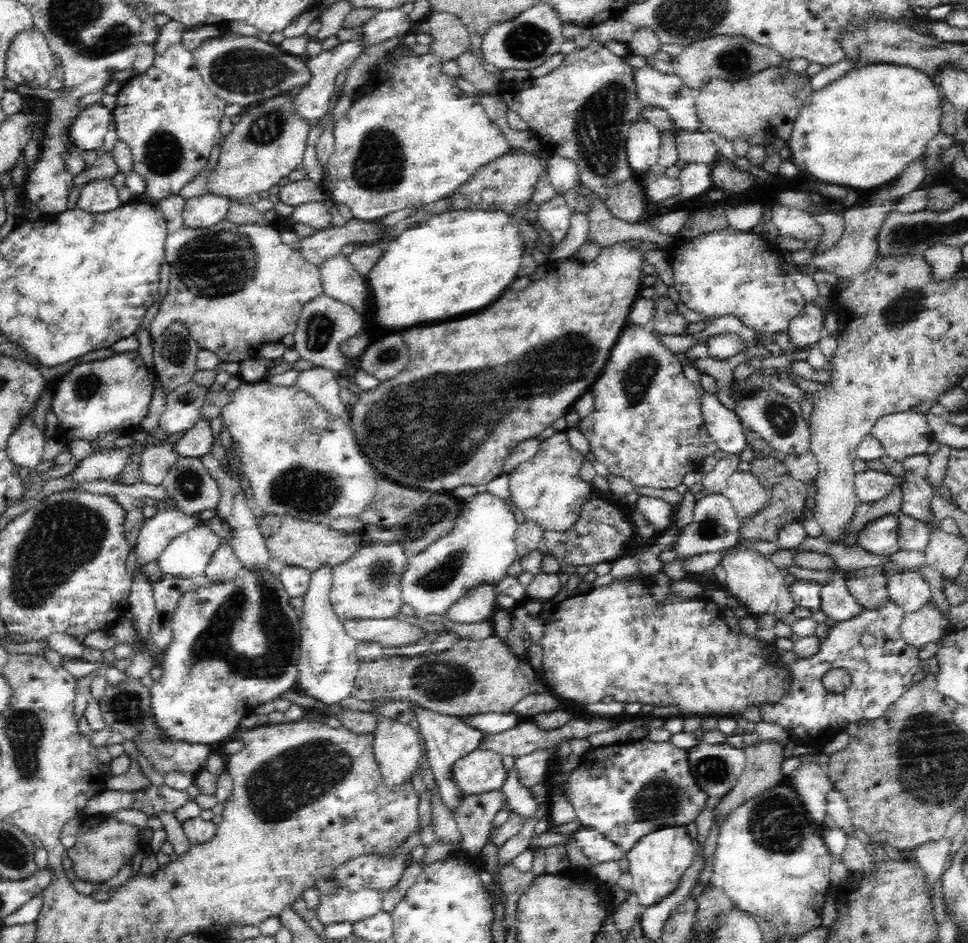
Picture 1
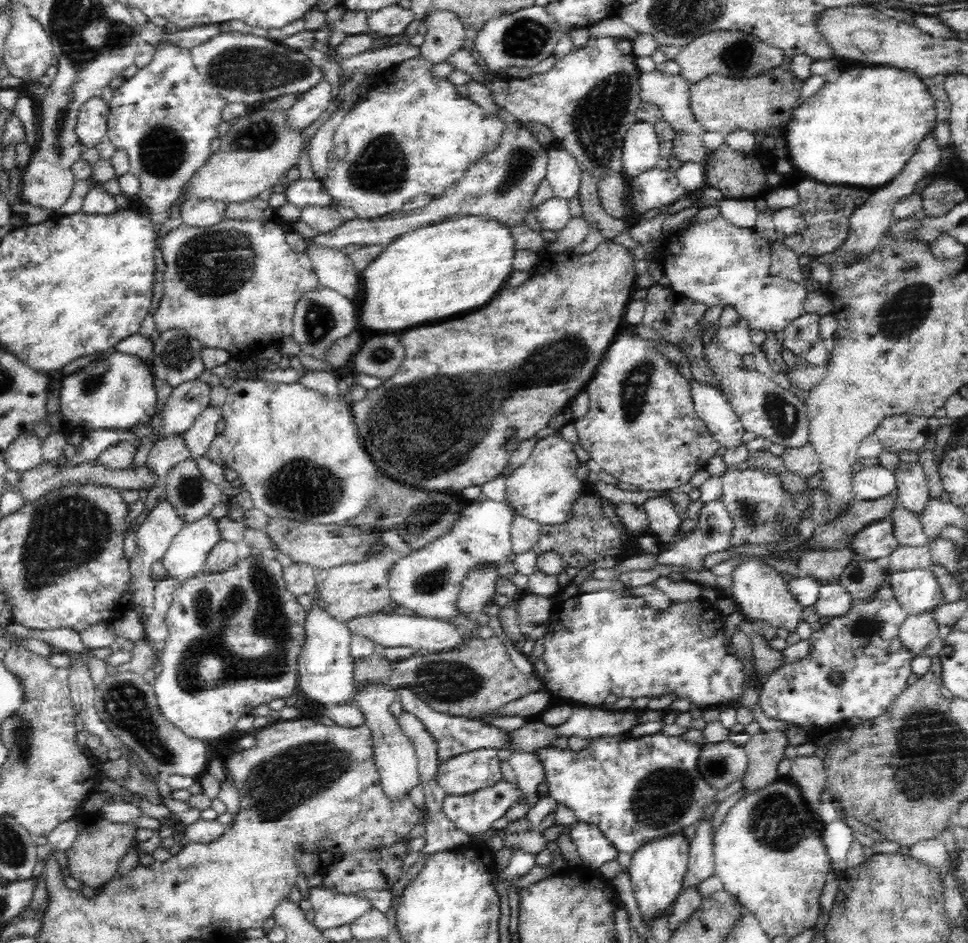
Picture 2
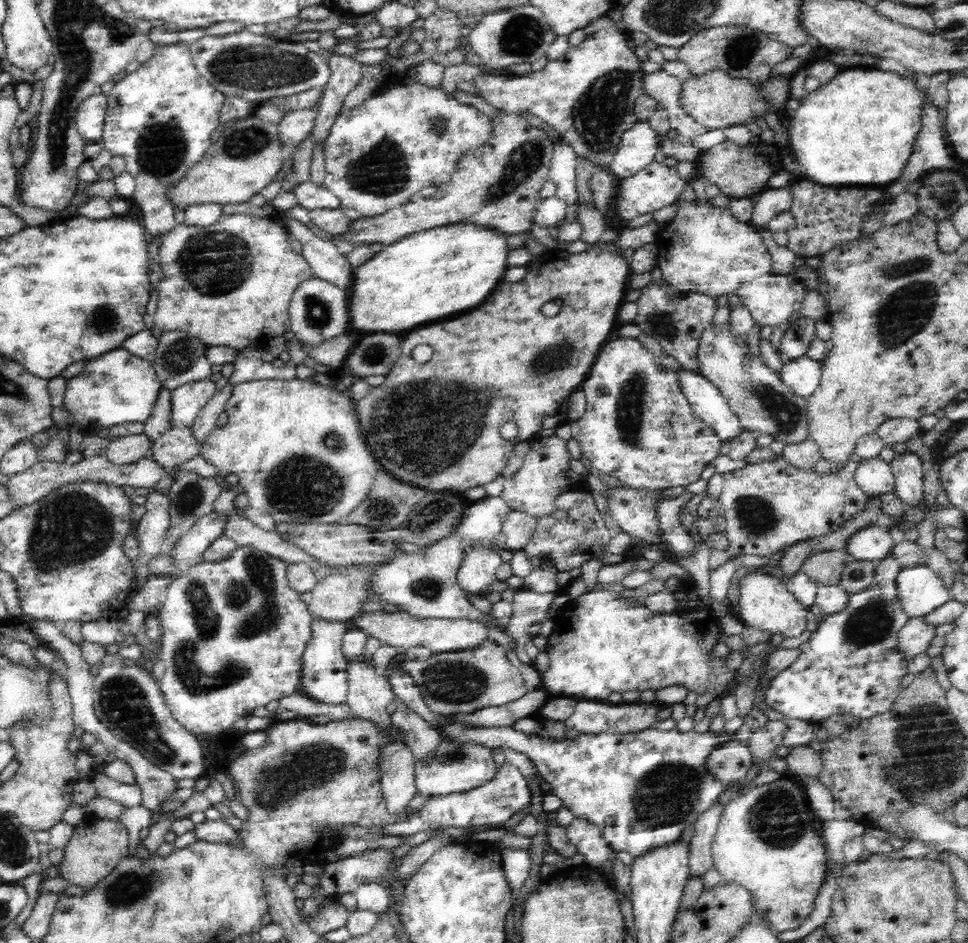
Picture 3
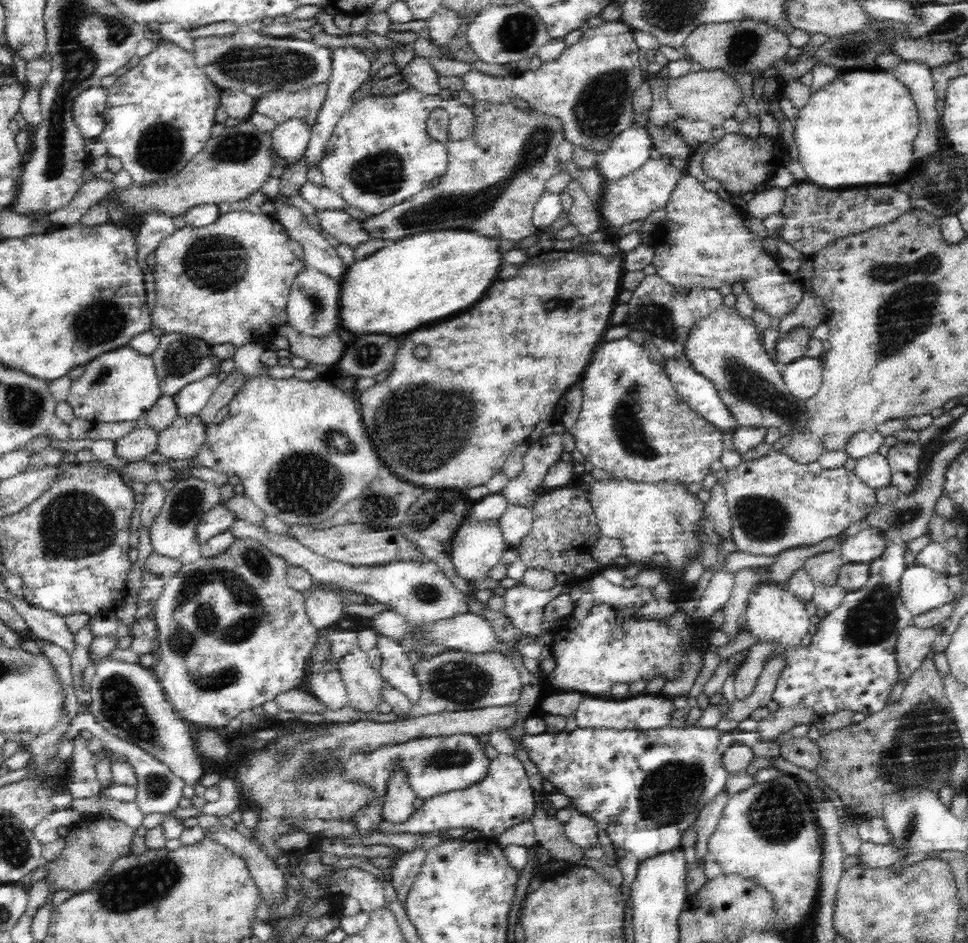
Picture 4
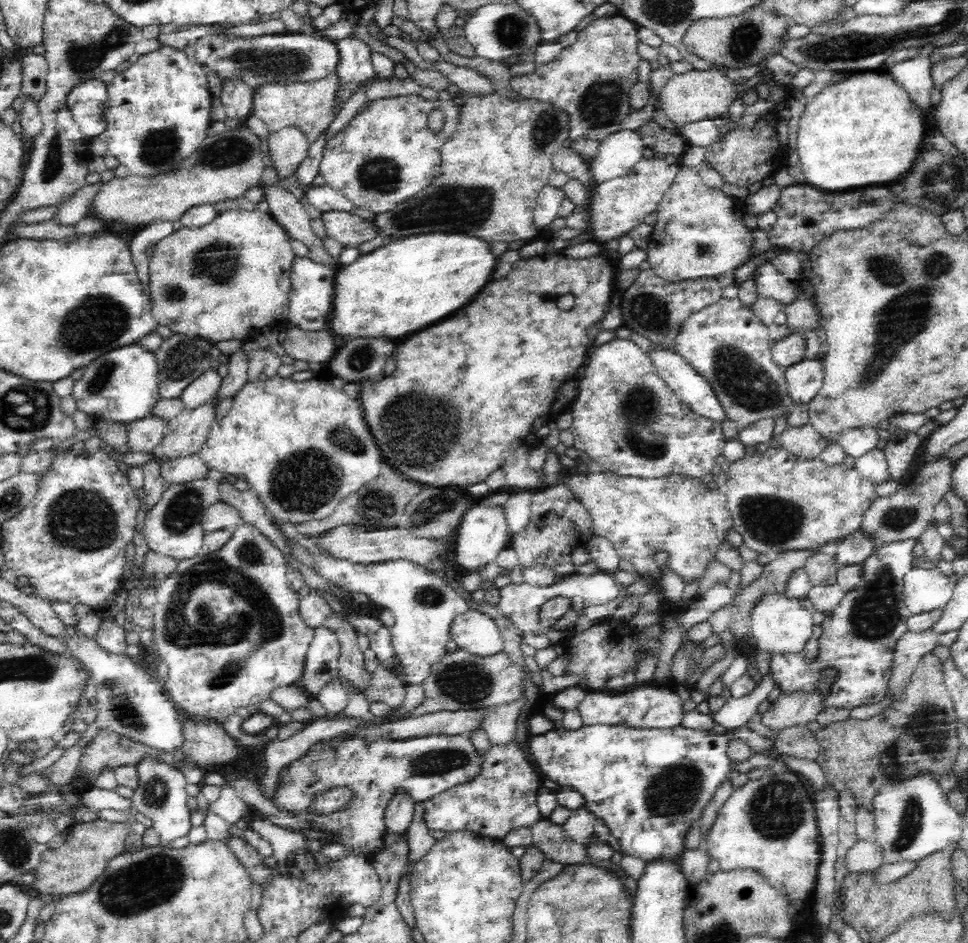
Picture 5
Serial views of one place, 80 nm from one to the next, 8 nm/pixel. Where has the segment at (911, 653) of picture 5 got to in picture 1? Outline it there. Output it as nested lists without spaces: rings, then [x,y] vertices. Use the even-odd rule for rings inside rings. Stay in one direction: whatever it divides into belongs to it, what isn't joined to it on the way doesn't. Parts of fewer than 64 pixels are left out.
[[[934,600],[928,601],[919,611],[905,613],[899,626],[904,640],[918,650],[922,650],[929,642],[940,641],[944,628],[942,611],[936,608]]]

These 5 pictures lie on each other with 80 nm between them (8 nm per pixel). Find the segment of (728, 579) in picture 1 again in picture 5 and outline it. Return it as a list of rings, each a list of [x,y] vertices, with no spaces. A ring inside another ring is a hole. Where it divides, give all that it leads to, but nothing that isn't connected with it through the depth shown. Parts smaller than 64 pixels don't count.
[[[768,594],[751,610],[751,627],[757,649],[768,651],[769,654],[800,654],[804,653],[806,642],[812,634],[812,613],[802,607],[798,599],[790,599],[782,594]]]

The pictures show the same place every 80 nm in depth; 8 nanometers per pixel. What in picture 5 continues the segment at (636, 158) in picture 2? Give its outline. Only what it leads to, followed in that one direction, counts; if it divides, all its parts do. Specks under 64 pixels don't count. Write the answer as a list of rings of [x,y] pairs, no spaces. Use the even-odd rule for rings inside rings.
[[[620,129],[600,142],[591,160],[589,170],[596,185],[614,178],[625,176],[642,160],[642,152],[647,148],[642,135],[634,130]]]

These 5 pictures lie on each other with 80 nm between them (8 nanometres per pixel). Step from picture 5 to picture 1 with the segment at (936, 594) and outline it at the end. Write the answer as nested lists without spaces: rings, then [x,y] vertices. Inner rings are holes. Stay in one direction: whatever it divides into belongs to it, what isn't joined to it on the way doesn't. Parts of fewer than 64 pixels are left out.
[[[904,571],[888,576],[887,592],[890,600],[905,613],[919,611],[928,601],[932,600],[928,582],[915,571]]]

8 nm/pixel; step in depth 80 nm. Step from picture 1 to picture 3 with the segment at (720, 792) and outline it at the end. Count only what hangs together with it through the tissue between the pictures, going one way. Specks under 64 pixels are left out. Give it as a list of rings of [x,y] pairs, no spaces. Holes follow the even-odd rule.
[[[730,740],[710,752],[705,762],[706,772],[724,784],[744,779],[752,766],[752,755],[746,742]]]

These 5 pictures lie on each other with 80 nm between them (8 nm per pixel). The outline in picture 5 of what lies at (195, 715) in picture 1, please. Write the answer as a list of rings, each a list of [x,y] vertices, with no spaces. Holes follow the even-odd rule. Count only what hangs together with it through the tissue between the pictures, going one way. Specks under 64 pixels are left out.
[[[241,520],[240,524],[233,528],[233,536],[228,540],[224,547],[211,554],[196,556],[178,562],[176,570],[162,580],[157,588],[157,600],[152,608],[153,612],[153,641],[151,651],[155,656],[162,656],[168,665],[168,676],[165,681],[164,690],[175,707],[183,715],[192,719],[208,718],[212,722],[224,722],[230,714],[234,714],[238,708],[258,704],[269,699],[272,690],[282,684],[296,685],[302,670],[305,666],[305,657],[308,653],[310,642],[314,638],[314,629],[306,625],[300,616],[297,616],[297,603],[300,602],[301,596],[298,592],[290,589],[286,574],[289,563],[286,555],[280,551],[260,530],[254,528],[252,524],[246,524]]]

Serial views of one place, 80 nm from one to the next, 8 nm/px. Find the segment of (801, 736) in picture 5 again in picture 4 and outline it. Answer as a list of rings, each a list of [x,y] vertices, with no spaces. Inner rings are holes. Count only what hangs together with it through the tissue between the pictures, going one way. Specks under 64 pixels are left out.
[[[808,737],[785,741],[780,745],[780,754],[784,760],[790,762],[790,765],[796,765],[804,770],[814,772],[820,764],[820,747]]]

